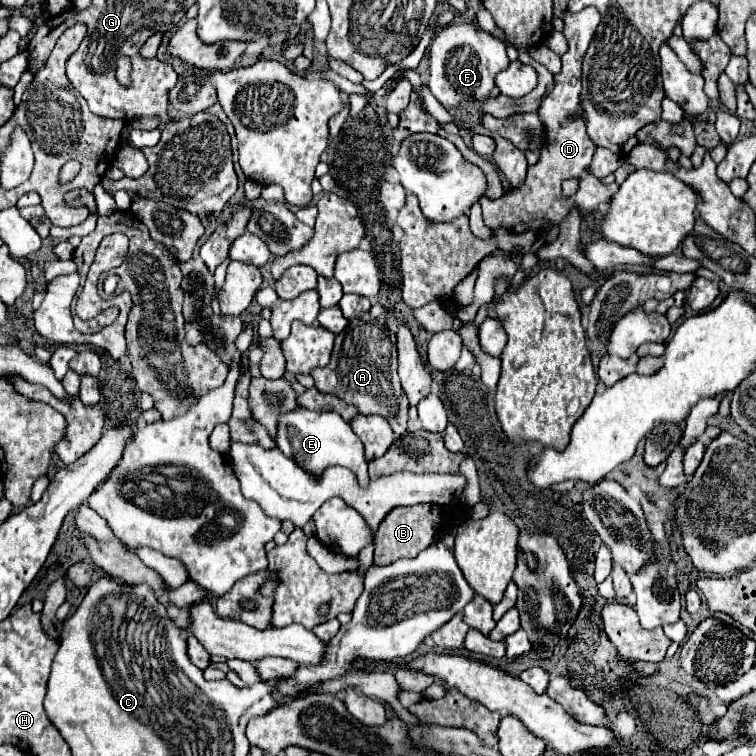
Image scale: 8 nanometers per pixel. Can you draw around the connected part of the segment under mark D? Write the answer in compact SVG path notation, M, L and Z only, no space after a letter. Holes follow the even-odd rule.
M585 7L579 13L571 13L569 9L563 11L563 35L569 43L567 53L561 57L563 69L561 73L555 75L555 87L551 93L543 99L539 107L539 117L545 127L545 137L547 137L547 147L541 149L539 161L529 167L527 171L527 181L519 189L511 189L499 199L487 199L481 197L479 205L483 209L483 221L487 227L497 229L505 227L509 233L525 233L531 225L531 221L555 221L559 223L561 219L567 217L571 207L577 207L583 213L591 213L599 203L607 203L611 195L618 191L619 185L615 182L603 185L597 177L587 173L587 165L591 163L591 157L595 153L595 143L589 139L585 131L585 119L581 117L581 103L579 103L579 93L581 93L581 61L583 55L593 39L593 33L599 25L601 17L595 7ZM577 177L579 179L579 191L573 197L563 197L561 195L561 183L565 179Z

